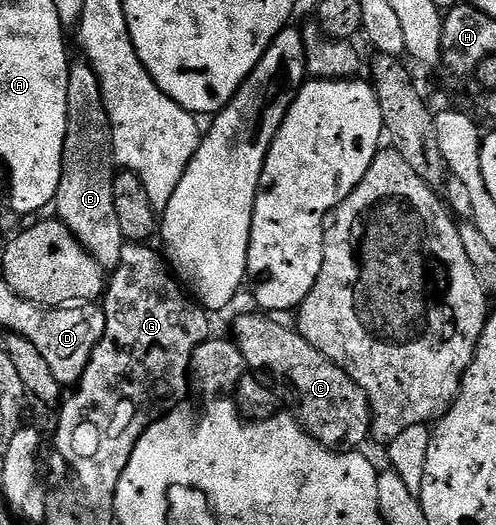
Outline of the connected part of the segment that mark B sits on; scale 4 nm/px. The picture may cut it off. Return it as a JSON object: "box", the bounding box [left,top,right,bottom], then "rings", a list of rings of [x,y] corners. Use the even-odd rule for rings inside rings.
{"box":[53,61,125,272],"rings":[[[72,61],[61,184],[57,184],[53,211],[54,217],[63,222],[69,232],[73,232],[75,239],[107,272],[117,268],[121,248],[125,245],[121,224],[117,220],[117,208],[113,204],[116,173],[117,163],[111,148],[111,121],[105,108],[101,84],[88,62]]]}

